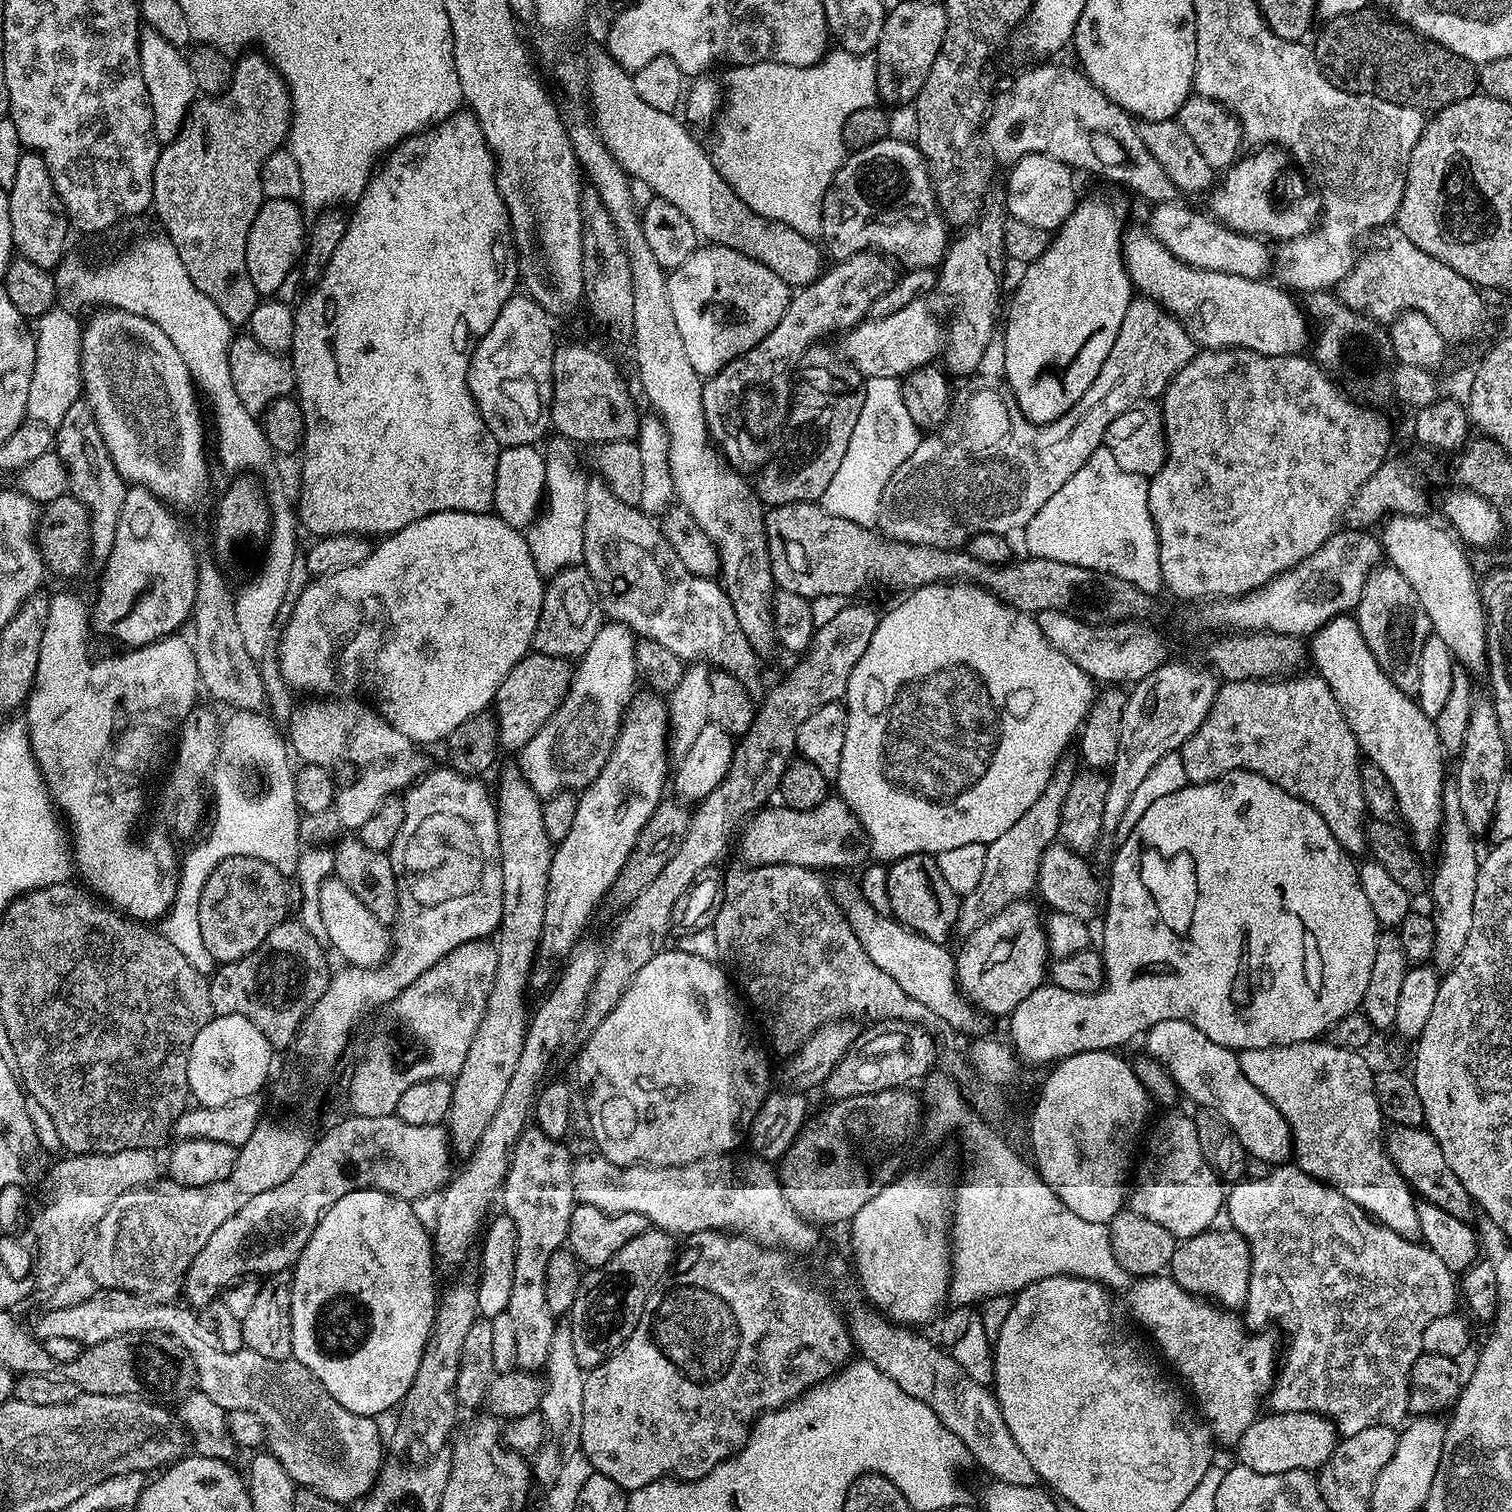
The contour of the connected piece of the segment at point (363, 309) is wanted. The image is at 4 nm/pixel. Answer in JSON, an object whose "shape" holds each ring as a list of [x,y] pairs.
{"shape":[[[461,110],[450,118],[443,120],[440,124],[425,128],[423,132],[417,135],[406,137],[402,143],[397,144],[395,148],[387,153],[386,159],[379,165],[378,171],[369,180],[368,185],[364,187],[364,193],[355,201],[355,204],[356,209],[351,209],[348,217],[346,234],[342,238],[342,242],[338,242],[338,250],[334,250],[334,258],[330,258],[330,266],[326,266],[320,283],[311,289],[312,293],[301,302],[300,308],[298,304],[298,307],[295,309],[296,329],[294,330],[294,342],[292,343],[290,359],[292,369],[296,375],[294,396],[295,399],[299,400],[300,409],[304,415],[304,442],[302,445],[304,461],[300,464],[300,480],[304,483],[304,493],[301,494],[300,500],[298,496],[298,520],[302,525],[303,531],[305,528],[306,531],[313,532],[313,537],[316,538],[321,536],[337,536],[338,534],[355,534],[369,538],[383,538],[391,536],[393,532],[402,530],[406,526],[410,526],[410,522],[418,522],[418,518],[426,518],[430,514],[438,514],[439,512],[487,512],[492,508],[495,471],[498,468],[498,458],[502,449],[500,443],[494,438],[494,434],[490,434],[490,430],[486,426],[486,422],[470,394],[468,389],[468,367],[472,361],[472,352],[476,349],[476,343],[488,333],[490,326],[494,326],[502,306],[517,291],[518,268],[513,263],[514,252],[509,244],[510,225],[508,223],[508,211],[502,202],[500,191],[496,185],[496,158],[492,155],[491,150],[488,149],[488,143],[482,134],[480,123],[477,122],[474,113],[470,110]]]}

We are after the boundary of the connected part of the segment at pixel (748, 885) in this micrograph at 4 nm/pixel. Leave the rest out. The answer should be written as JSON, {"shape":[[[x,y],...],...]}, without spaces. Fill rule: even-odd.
{"shape":[[[758,864],[755,866],[739,866],[740,868],[736,868],[733,870],[732,873],[729,874],[728,877],[723,877],[722,880],[722,899],[719,901],[718,907],[716,909],[716,920],[713,922],[711,929],[712,933],[714,934],[714,938],[718,942],[718,950],[720,951],[719,959],[723,961],[725,965],[730,969],[732,967],[731,975],[734,977],[736,975],[735,983],[738,985],[740,983],[739,991],[743,993],[745,992],[746,995],[748,995],[748,1000],[750,1003],[753,1004],[754,1007],[756,1007],[756,1012],[758,1015],[760,1015],[760,1020],[762,1023],[764,1023],[764,1028],[766,1031],[768,1031],[768,1036],[770,1039],[772,1039],[772,1048],[771,1051],[773,1053],[781,1052],[782,1055],[784,1055],[784,1058],[791,1057],[793,1054],[799,1052],[801,1046],[805,1044],[809,1038],[811,1038],[816,1031],[822,1025],[824,1024],[831,1024],[833,1022],[844,1022],[847,1021],[849,1018],[856,1018],[852,1016],[869,1016],[872,1020],[881,1020],[880,1022],[887,1022],[890,1020],[906,1020],[909,1022],[920,1022],[923,1020],[920,1020],[923,1018],[923,1016],[926,1016],[926,1009],[923,1007],[923,1005],[919,1004],[918,1001],[916,1001],[914,998],[910,996],[910,994],[906,994],[906,990],[902,990],[902,986],[898,986],[898,982],[894,982],[894,978],[890,978],[890,974],[886,974],[886,970],[878,970],[878,966],[874,966],[874,962],[870,962],[870,958],[866,954],[866,950],[862,946],[862,942],[858,942],[858,938],[854,934],[854,930],[850,926],[850,922],[848,921],[847,916],[845,916],[844,911],[840,909],[839,904],[837,904],[836,899],[832,896],[832,893],[830,891],[829,885],[826,883],[826,880],[823,880],[821,873],[819,871],[813,870],[811,868],[803,868],[802,866],[798,866],[797,864]]]}

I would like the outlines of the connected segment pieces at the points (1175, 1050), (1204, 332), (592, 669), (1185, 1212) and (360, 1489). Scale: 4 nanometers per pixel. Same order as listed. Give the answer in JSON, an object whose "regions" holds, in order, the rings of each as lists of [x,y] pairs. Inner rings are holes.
{"regions":[[[[1185,1020],[1158,1022],[1146,1033],[1147,1055],[1160,1061],[1172,1075],[1177,1089],[1182,1090],[1200,1108],[1210,1108],[1218,1113],[1234,1130],[1249,1157],[1265,1160],[1270,1166],[1289,1159],[1292,1152],[1292,1132],[1286,1118],[1274,1107],[1246,1074],[1242,1074],[1239,1055],[1218,1042],[1210,1042],[1202,1030]]],[[[1129,227],[1124,234],[1124,268],[1128,272],[1128,276],[1132,279],[1132,287],[1141,297],[1155,300],[1164,311],[1174,317],[1179,324],[1185,328],[1190,334],[1190,338],[1197,346],[1204,350],[1213,348],[1245,348],[1246,350],[1254,350],[1263,356],[1295,356],[1305,351],[1304,347],[1310,344],[1310,321],[1306,315],[1305,309],[1298,303],[1297,297],[1291,291],[1285,290],[1283,287],[1277,286],[1275,283],[1267,284],[1267,279],[1251,280],[1250,278],[1242,278],[1234,274],[1226,274],[1225,272],[1211,272],[1210,270],[1202,270],[1201,268],[1191,268],[1189,264],[1185,264],[1174,254],[1170,254],[1170,250],[1166,250],[1166,246],[1162,246],[1160,242],[1155,240],[1152,233],[1147,227],[1140,228]]],[[[604,622],[594,642],[579,657],[566,698],[519,753],[519,771],[537,796],[551,798],[559,793],[583,790],[601,772],[612,753],[624,712],[637,691],[637,641],[625,624]]],[[[1168,1116],[1147,1137],[1144,1161],[1139,1161],[1130,1188],[1131,1211],[1158,1222],[1180,1240],[1189,1240],[1213,1227],[1216,1215],[1226,1204],[1226,1188],[1209,1164],[1198,1142],[1196,1121],[1189,1116]]],[[[99,1292],[86,1298],[86,1302],[78,1302],[74,1306],[49,1307],[48,1313],[37,1322],[34,1332],[41,1341],[46,1338],[74,1338],[74,1342],[85,1346],[118,1338],[124,1332],[166,1332],[178,1338],[192,1355],[199,1391],[214,1398],[214,1402],[218,1402],[218,1406],[226,1410],[250,1410],[250,1414],[258,1414],[258,1418],[264,1424],[267,1451],[271,1452],[274,1458],[278,1458],[278,1462],[282,1462],[282,1470],[290,1474],[297,1486],[313,1488],[318,1494],[345,1506],[351,1506],[355,1500],[362,1499],[371,1490],[372,1483],[380,1472],[384,1452],[386,1456],[386,1444],[385,1441],[384,1444],[380,1441],[380,1428],[373,1417],[346,1410],[346,1406],[339,1404],[328,1393],[326,1386],[322,1386],[322,1382],[318,1382],[318,1378],[314,1378],[314,1374],[297,1360],[271,1360],[260,1350],[227,1352],[217,1348],[202,1331],[201,1325],[197,1321],[196,1325],[188,1317],[187,1310],[175,1308],[176,1306],[172,1302],[134,1302],[133,1297],[127,1292]]]]}

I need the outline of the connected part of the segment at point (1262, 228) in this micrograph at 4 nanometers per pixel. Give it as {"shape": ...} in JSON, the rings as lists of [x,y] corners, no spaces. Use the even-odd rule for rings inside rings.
{"shape":[[[1260,146],[1253,152],[1256,152],[1253,156],[1245,155],[1237,159],[1223,173],[1224,185],[1211,193],[1211,215],[1225,228],[1241,232],[1243,236],[1267,238],[1275,242],[1307,236],[1317,227],[1322,209],[1319,195],[1308,189],[1310,184],[1305,173],[1283,147]]]}

